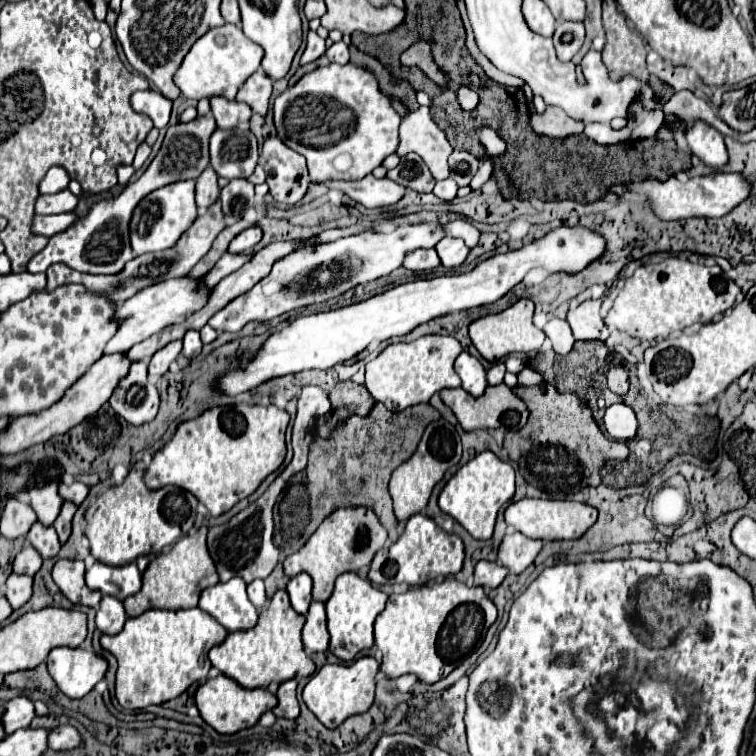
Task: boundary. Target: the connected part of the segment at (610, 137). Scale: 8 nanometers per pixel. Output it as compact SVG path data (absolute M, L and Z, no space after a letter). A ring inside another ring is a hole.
M630 122L624 130L614 130L610 128L610 124L586 124L584 134L598 144L618 144L630 140L630 132L634 126L636 122Z

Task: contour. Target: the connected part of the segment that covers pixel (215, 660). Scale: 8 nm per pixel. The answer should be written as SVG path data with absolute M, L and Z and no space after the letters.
M278 590L266 604L266 608L260 612L258 624L252 630L246 632L232 632L226 636L226 640L218 646L214 646L208 654L214 668L220 670L220 674L236 680L242 688L266 688L270 682L284 682L292 678L304 678L312 676L316 672L314 662L306 656L302 646L302 632L304 616L294 612L290 606L290 598L286 590Z

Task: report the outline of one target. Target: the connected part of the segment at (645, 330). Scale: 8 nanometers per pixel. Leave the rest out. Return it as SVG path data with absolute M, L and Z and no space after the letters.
M666 258L660 264L644 264L626 280L622 292L612 306L612 322L618 330L644 340L664 338L676 330L684 330L696 322L712 322L714 316L732 308L738 286L722 272L720 266L706 266L682 258Z

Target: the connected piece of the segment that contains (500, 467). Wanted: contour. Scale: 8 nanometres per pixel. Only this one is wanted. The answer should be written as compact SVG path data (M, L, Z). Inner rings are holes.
M480 452L468 464L464 464L442 488L438 506L442 512L450 514L456 522L460 522L468 534L476 540L490 540L496 514L504 502L514 496L514 468L508 462L502 462L492 452Z

